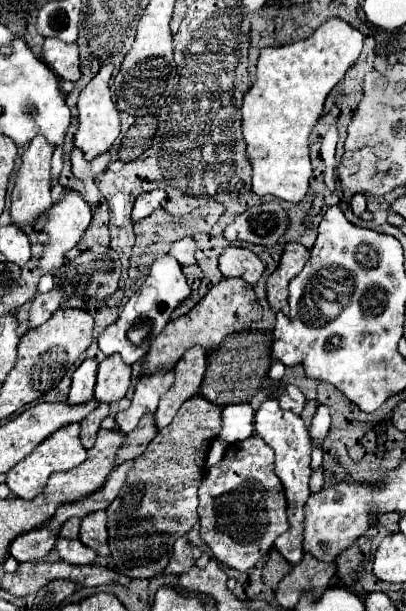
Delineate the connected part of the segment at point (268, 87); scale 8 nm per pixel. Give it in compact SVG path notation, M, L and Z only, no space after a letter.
M331 18L321 24L307 40L299 40L295 44L285 44L279 48L263 48L257 60L255 82L243 94L243 138L245 138L245 154L253 168L253 192L257 196L277 196L285 202L299 202L307 194L309 178L311 178L311 162L309 162L309 134L315 122L323 112L323 102L331 88L345 76L349 66L359 58L363 46L363 34L349 26L341 18Z

